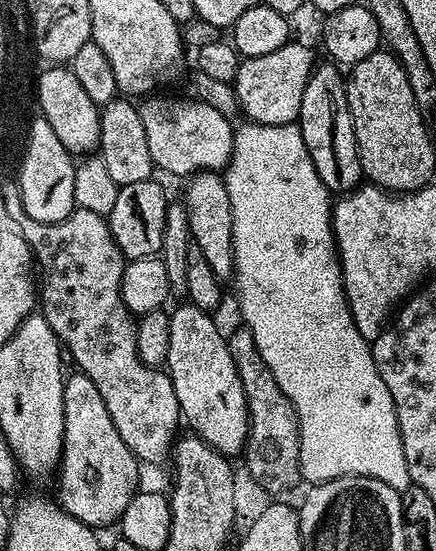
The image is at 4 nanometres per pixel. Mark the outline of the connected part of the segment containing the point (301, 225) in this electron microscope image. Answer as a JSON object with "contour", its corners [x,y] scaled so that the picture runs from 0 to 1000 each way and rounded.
{"contour":[[[576,220],[562,221],[562,230],[544,229],[532,249],[532,283],[523,294],[518,309],[511,312],[509,323],[523,356],[528,358],[528,379],[532,381],[532,414],[537,416],[537,430],[532,432],[532,450],[537,452],[537,515],[541,514],[541,535],[550,541],[550,572],[557,592],[573,595],[583,604],[583,626],[592,626],[592,641],[601,648],[601,655],[610,655],[610,662],[619,662],[619,677],[628,677],[628,691],[638,691],[638,699],[647,699],[647,713],[656,713],[656,721],[665,721],[665,728],[679,744],[679,755],[688,766],[688,860],[700,871],[709,869],[709,878],[722,880],[745,877],[759,869],[775,866],[858,866],[867,873],[885,873],[885,880],[894,880],[894,887],[924,895],[931,886],[947,882],[940,866],[940,851],[931,844],[931,822],[922,815],[922,793],[913,779],[913,757],[904,742],[904,728],[894,721],[894,706],[885,706],[885,691],[876,691],[876,684],[867,677],[867,662],[858,662],[858,648],[853,646],[853,623],[830,612],[830,604],[821,604],[821,590],[812,590],[812,575],[798,559],[798,548],[789,537],[789,512],[780,501],[780,465],[771,459],[771,434],[761,426],[761,370],[764,356],[757,352],[748,336],[739,336],[739,321],[729,321],[729,307],[720,307],[720,292],[711,292],[711,278],[702,270],[702,256],[693,256],[693,241],[679,223],[658,223],[656,227],[601,227]]]}

